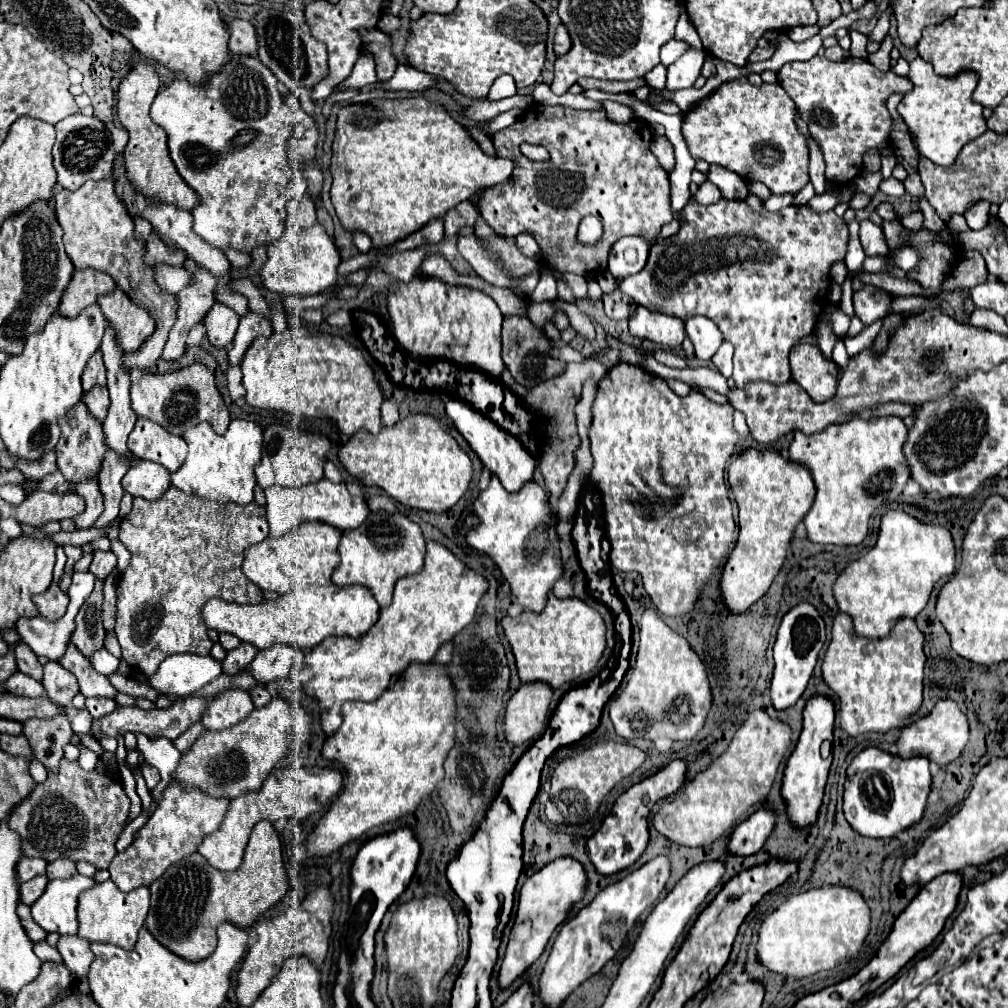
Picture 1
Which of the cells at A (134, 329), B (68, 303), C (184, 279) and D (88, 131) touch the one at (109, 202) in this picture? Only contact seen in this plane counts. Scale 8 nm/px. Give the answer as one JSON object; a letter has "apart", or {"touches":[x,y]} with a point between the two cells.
{"A":{"touches":[144,310]},"B":{"touches":[103,271]},"C":{"touches":[159,284]},"D":{"touches":[85,182]}}

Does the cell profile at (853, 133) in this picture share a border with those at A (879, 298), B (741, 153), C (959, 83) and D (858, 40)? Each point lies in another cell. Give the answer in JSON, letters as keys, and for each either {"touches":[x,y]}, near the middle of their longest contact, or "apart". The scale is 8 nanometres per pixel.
{"A":"apart","B":{"touches":[788,95]},"C":{"touches":[912,85]},"D":{"touches":[858,57]}}

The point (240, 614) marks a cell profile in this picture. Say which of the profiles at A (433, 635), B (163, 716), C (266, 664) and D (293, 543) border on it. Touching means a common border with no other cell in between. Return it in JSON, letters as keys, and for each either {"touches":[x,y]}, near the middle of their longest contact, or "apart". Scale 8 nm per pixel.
{"A":{"touches":[347,635]},"B":"apart","C":{"touches":[284,643]},"D":{"touches":[305,584]}}

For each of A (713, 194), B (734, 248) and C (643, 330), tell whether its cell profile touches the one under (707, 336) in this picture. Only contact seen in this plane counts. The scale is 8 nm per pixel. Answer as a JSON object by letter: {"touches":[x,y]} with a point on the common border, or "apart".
{"A":"apart","B":{"touches":[709,319]},"C":{"touches":[684,328]}}

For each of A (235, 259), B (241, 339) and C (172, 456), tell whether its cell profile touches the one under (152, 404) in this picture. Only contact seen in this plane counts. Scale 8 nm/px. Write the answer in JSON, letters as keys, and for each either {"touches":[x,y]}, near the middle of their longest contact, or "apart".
{"A":"apart","B":"apart","C":{"touches":[160,426]}}

